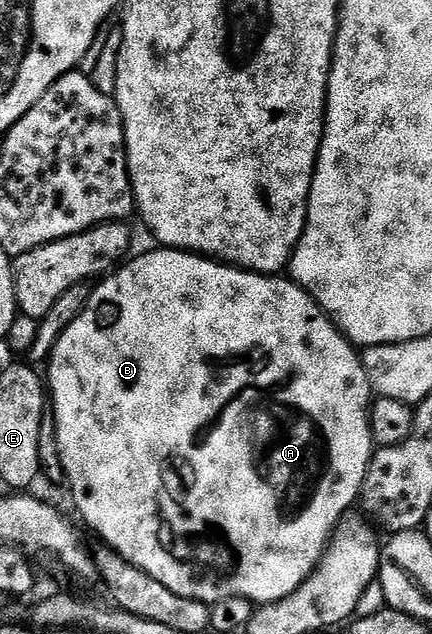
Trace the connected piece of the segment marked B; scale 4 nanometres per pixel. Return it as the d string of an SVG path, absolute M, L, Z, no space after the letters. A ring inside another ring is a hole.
M155 249L159 251L147 251L144 255L139 255L136 257L132 263L124 262L122 266L118 268L114 273L108 274L106 278L102 280L103 284L98 288L97 286L92 290L91 296L87 298L86 303L82 304L79 316L75 320L68 322L64 326L63 332L59 334L59 338L55 340L55 346L51 348L51 353L49 356L49 362L51 364L47 367L47 375L45 371L45 379L49 384L49 403L51 403L55 408L53 408L53 414L55 417L55 432L57 433L57 445L59 446L59 456L61 457L61 465L63 466L63 473L65 476L66 486L71 486L71 499L75 502L75 507L79 510L79 515L120 555L122 562L124 564L133 566L138 569L138 571L145 572L149 577L153 577L155 569L157 569L157 575L159 575L159 569L161 569L161 555L163 555L163 547L167 545L167 541L171 543L171 525L191 525L193 519L197 519L199 515L197 513L225 513L225 515L231 515L233 513L233 525L237 527L247 527L251 529L253 535L257 535L257 545L259 545L259 555L283 555L283 571L291 571L291 587L293 590L297 590L298 587L309 578L310 575L314 574L315 568L318 566L320 559L322 558L324 552L328 547L328 543L331 542L331 537L335 531L335 527L339 523L339 519L342 518L344 514L350 512L352 508L356 506L357 500L360 498L361 492L363 490L363 482L365 481L365 473L367 472L367 467L371 463L371 456L373 454L373 444L371 441L371 405L373 402L373 392L371 389L371 382L369 377L365 373L363 368L363 361L360 352L356 350L353 346L351 340L344 337L341 334L338 327L335 326L330 315L326 311L320 309L315 303L315 300L311 298L309 292L305 288L296 285L290 278L287 277L276 277L273 275L261 275L253 271L245 271L238 267L232 267L222 261L216 261L210 257L204 257L202 255L196 255L190 251L181 251L178 249ZM291 377L291 385L287 387L287 393L283 395L285 399L278 399L275 403L276 408L279 409L290 409L295 411L300 411L303 414L302 418L304 420L310 421L314 424L314 427L318 430L324 425L325 429L328 430L328 436L326 440L331 442L331 468L326 470L329 473L327 480L324 481L322 489L317 489L310 496L311 504L300 513L296 519L283 519L283 515L279 512L279 503L281 503L280 496L276 495L268 486L264 486L261 478L261 469L259 468L259 462L267 451L268 442L268 430L271 423L274 421L274 417L277 413L251 413L253 411L253 379L267 379L267 383L273 383L277 379L287 379Z

